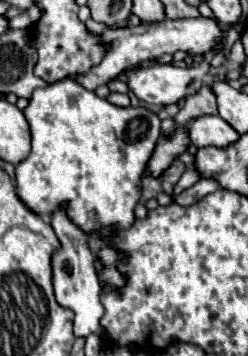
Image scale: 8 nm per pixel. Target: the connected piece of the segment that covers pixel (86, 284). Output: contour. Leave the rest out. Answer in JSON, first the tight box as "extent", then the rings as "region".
{"extent":[51,210,103,336],"region":[[[57,210],[51,216],[51,226],[61,242],[61,250],[53,254],[53,286],[55,286],[55,298],[61,306],[71,308],[75,312],[73,318],[73,332],[75,336],[89,336],[93,332],[99,332],[101,316],[103,316],[103,304],[101,304],[101,284],[95,276],[93,266],[93,254],[87,246],[85,232],[81,232],[65,214],[65,210]]]}

